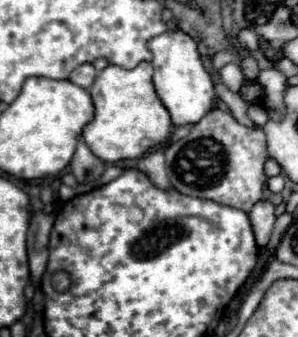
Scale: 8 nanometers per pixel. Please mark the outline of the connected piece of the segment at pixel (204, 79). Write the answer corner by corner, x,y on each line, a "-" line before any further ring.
174,28
152,38
148,42
148,50
154,56
152,58
154,88
158,92
158,98
168,108
172,122
176,126
196,124
204,114
210,112
214,100
214,84
208,70
202,64
202,56
196,40
186,32
182,32
180,28

